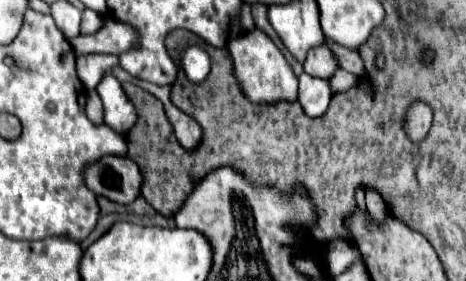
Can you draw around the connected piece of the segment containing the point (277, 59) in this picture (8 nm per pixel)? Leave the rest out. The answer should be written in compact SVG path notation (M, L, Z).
M252 30L228 42L228 52L234 64L234 76L242 90L242 94L252 104L278 104L278 102L294 102L298 98L298 76L292 66L284 58L284 54L274 46L274 42L262 32Z

